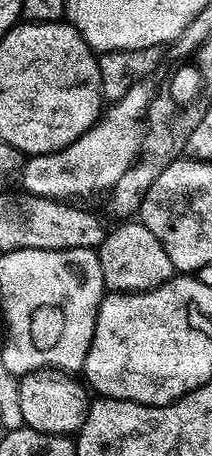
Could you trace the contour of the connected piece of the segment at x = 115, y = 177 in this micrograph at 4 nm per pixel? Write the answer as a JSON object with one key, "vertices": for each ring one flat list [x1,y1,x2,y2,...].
{"vertices":[[103,111,104,122,100,126,95,124,76,142,72,142,67,148,61,148,58,152,49,152,43,156,31,156,22,165,20,173,20,184,23,184,25,191,31,196,42,196,44,199,61,200,65,202,82,202,80,200,90,200,93,196,98,196,101,192,109,193,124,178,124,174,136,163,141,151,144,139,144,121,140,118,128,120,126,122,114,122,108,120,110,113]]}

